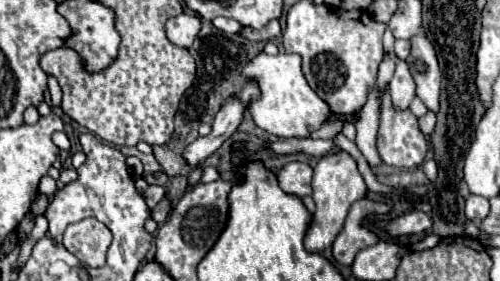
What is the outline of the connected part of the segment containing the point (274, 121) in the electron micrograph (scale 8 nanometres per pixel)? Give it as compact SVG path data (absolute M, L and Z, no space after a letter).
M261 53L257 59L243 67L243 77L259 81L261 99L253 101L249 105L249 111L257 127L275 137L309 137L313 131L321 129L331 117L329 105L309 87L301 69L299 55L277 53L271 57L267 53Z

